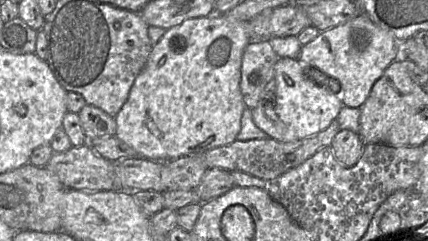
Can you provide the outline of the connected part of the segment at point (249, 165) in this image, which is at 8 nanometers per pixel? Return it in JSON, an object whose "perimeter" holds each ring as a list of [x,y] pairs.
{"perimeter":[[[335,119],[332,123],[323,131],[317,133],[316,135],[293,141],[293,142],[280,142],[271,138],[267,139],[253,139],[248,141],[238,141],[235,140],[229,145],[220,146],[209,151],[206,151],[202,154],[190,154],[190,155],[203,155],[204,162],[208,169],[211,168],[221,168],[231,171],[239,171],[243,173],[247,173],[249,175],[255,176],[257,178],[263,180],[274,179],[290,169],[296,168],[302,163],[304,163],[307,159],[312,157],[319,149],[330,146],[335,135],[340,131],[337,120]]]}

